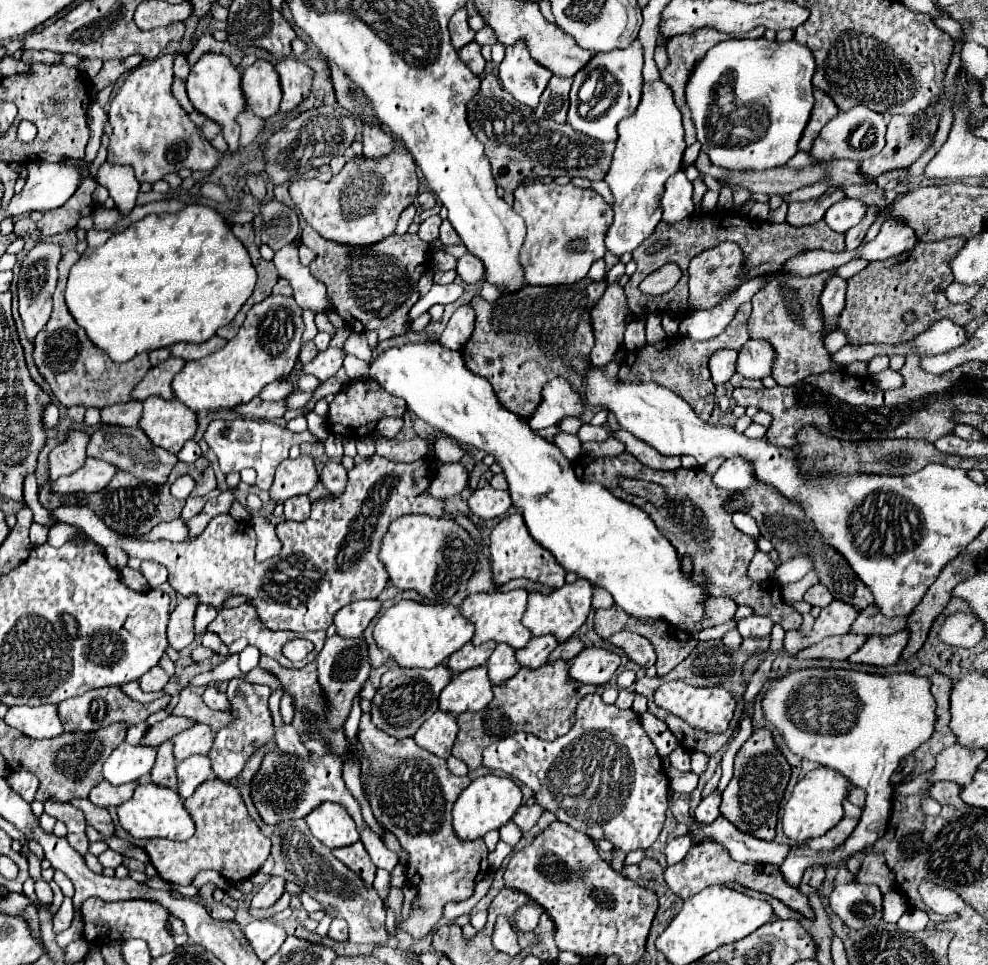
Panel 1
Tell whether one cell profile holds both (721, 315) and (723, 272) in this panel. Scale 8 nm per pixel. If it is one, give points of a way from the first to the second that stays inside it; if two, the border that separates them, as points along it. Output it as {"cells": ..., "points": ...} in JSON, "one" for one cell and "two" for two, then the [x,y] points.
{"cells":"two","points":[[690,310],[711,310],[715,308],[719,303],[727,300],[734,292],[737,292],[738,288],[749,280]]}

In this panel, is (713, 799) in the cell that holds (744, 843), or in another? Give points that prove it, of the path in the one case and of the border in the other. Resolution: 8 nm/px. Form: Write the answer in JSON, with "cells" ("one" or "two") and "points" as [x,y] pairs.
{"cells":"two","points":[[692,816],[698,824],[707,826],[712,824],[721,815]]}

